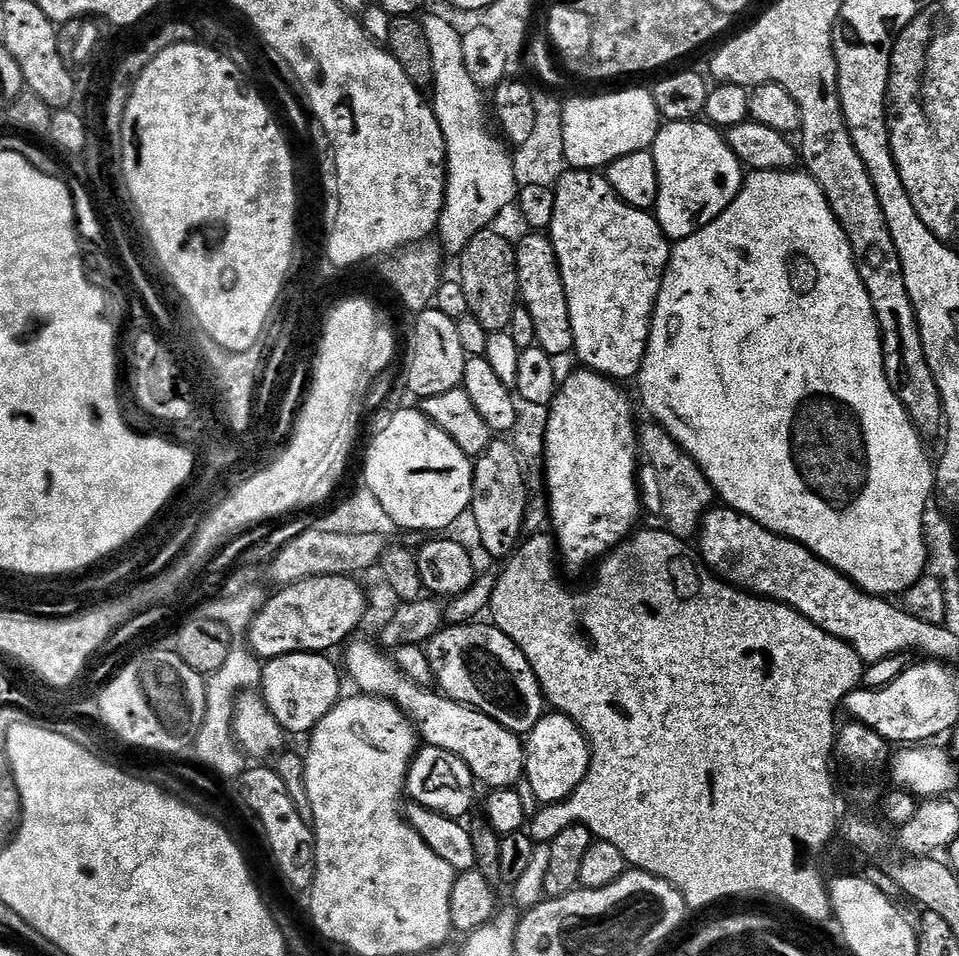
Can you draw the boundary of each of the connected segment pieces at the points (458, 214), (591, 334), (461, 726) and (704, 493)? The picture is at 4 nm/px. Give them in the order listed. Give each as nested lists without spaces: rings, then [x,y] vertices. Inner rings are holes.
[[[444,16],[423,17],[426,42],[430,42],[430,54],[434,58],[434,111],[438,122],[442,126],[442,134],[446,142],[448,155],[448,182],[444,186],[444,209],[440,211],[438,225],[438,240],[441,245],[469,244],[479,232],[491,229],[492,224],[508,207],[513,207],[518,196],[515,182],[513,153],[506,147],[505,141],[495,131],[488,129],[490,112],[484,109],[485,93],[474,84],[473,79],[466,72],[466,64],[462,54],[462,32],[456,29]]]
[[[568,170],[561,177],[554,188],[556,197],[554,198],[554,214],[550,227],[550,239],[558,266],[562,274],[562,282],[566,286],[566,302],[570,306],[570,326],[574,330],[574,356],[581,360],[585,369],[599,372],[601,376],[607,376],[609,380],[625,382],[624,380],[635,381],[640,375],[640,367],[644,361],[644,355],[648,349],[648,335],[652,329],[652,311],[656,308],[658,290],[664,281],[664,271],[668,268],[668,254],[670,251],[670,241],[660,228],[660,223],[656,221],[655,215],[651,211],[642,208],[632,208],[624,204],[618,198],[618,194],[610,186],[607,175],[596,170]]]
[[[355,640],[347,645],[349,648],[344,656],[343,667],[347,679],[349,676],[360,687],[357,689],[363,695],[381,696],[383,700],[394,702],[411,720],[419,739],[427,747],[446,750],[462,758],[474,779],[483,787],[485,784],[485,789],[516,788],[519,780],[521,783],[525,779],[525,741],[517,733],[506,730],[506,726],[494,722],[494,718],[482,714],[477,708],[471,708],[469,704],[460,704],[431,687],[428,689],[415,684],[390,657],[383,656],[388,654],[381,651],[375,643],[372,645],[368,640]]]
[[[648,422],[638,432],[638,487],[643,511],[647,515],[649,512],[663,531],[683,541],[699,533],[700,521],[714,504],[712,484],[706,474],[681,450],[674,437],[655,422]]]

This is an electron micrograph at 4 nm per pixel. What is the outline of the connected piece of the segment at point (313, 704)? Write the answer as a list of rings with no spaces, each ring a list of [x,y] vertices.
[[[295,652],[264,664],[264,673],[258,688],[270,714],[274,714],[276,721],[284,727],[285,733],[311,733],[318,726],[318,722],[322,722],[322,718],[326,718],[326,714],[330,714],[333,706],[342,699],[341,669],[336,669],[328,659],[327,655],[318,652]]]

